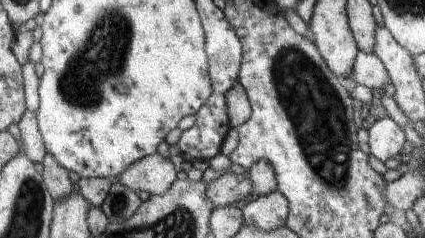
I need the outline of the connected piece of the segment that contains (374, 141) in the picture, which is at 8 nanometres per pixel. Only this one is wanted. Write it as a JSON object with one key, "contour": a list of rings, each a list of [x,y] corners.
{"contour":[[[390,118],[375,121],[368,133],[371,155],[383,163],[398,155],[406,142],[404,130]]]}

